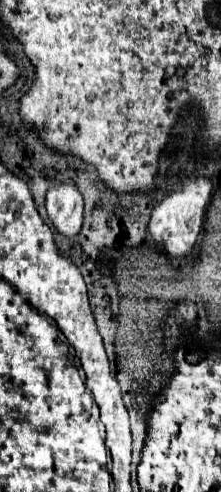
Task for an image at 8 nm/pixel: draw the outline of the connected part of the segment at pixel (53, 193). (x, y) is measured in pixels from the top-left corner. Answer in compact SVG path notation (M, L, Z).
M72 183L52 187L46 195L46 211L52 225L60 235L72 239L80 233L84 201L80 191Z

